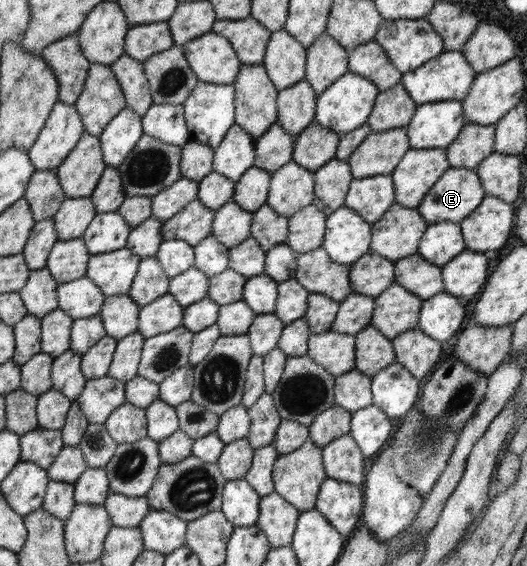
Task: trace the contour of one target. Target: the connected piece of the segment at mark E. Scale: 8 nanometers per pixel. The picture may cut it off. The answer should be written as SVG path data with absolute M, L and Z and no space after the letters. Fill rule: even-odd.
M450 167L442 176L427 190L422 202L417 206L422 218L429 224L435 225L443 222L459 223L468 214L474 212L482 199L486 196L480 177L476 169Z

